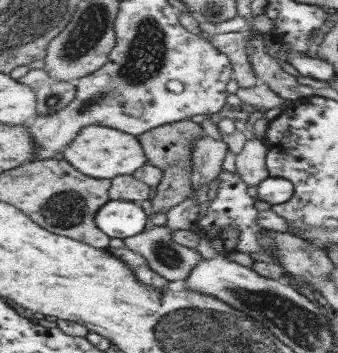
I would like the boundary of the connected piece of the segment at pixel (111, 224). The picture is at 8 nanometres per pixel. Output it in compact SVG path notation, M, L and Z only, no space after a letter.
M129 199L110 200L96 216L96 224L113 238L131 238L145 231L150 215Z

